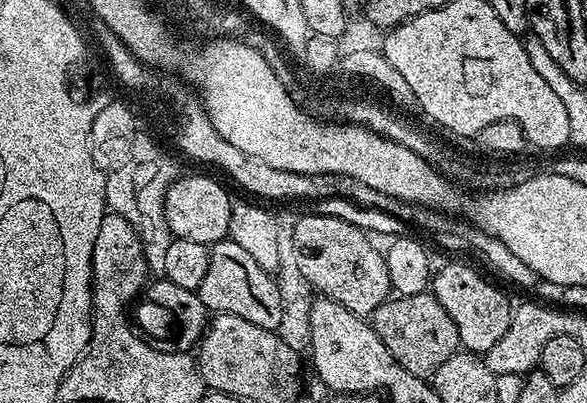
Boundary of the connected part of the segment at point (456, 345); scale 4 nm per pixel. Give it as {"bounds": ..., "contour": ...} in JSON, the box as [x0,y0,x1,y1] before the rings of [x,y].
{"bounds":[370,291,461,379],"contour":[[[430,291],[409,297],[396,295],[383,301],[372,312],[370,324],[378,339],[386,343],[386,351],[394,355],[396,362],[406,371],[410,371],[410,375],[425,379],[431,378],[438,371],[438,367],[442,367],[442,363],[446,363],[446,359],[450,359],[450,355],[454,355],[461,348],[454,319],[450,319],[446,307],[442,307],[442,303],[438,303],[438,299]]]}

